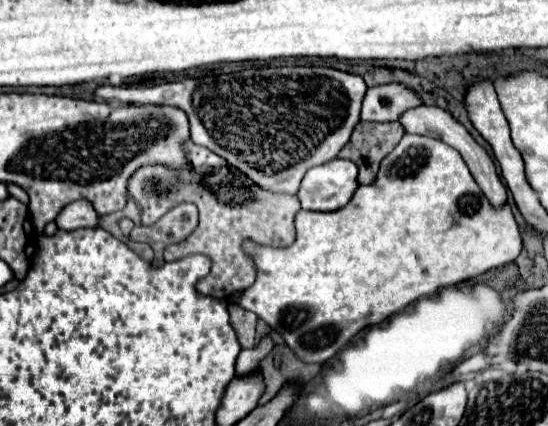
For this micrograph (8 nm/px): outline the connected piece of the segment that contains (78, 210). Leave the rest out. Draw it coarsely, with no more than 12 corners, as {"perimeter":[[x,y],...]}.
{"perimeter":[[74,201],[56,217],[58,229],[98,227],[90,201]]}

